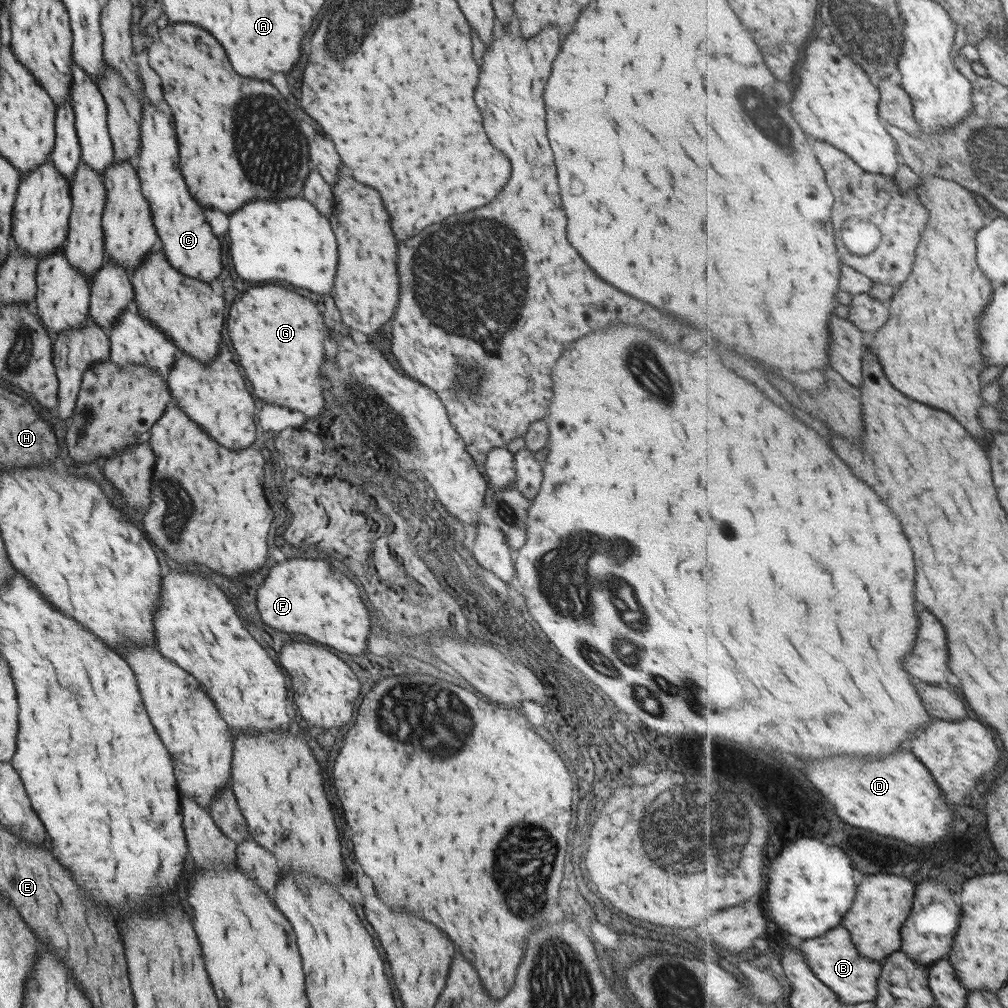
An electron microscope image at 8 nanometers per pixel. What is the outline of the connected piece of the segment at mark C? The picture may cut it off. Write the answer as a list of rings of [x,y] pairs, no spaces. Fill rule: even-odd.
[[[146,100],[148,106],[144,106],[141,118],[141,141],[138,155],[135,159],[136,171],[141,182],[141,191],[145,199],[150,205],[152,222],[157,230],[159,241],[162,244],[161,249],[167,258],[167,261],[178,272],[197,278],[204,283],[212,282],[214,278],[220,276],[222,272],[222,250],[218,237],[211,231],[210,225],[204,217],[205,208],[192,196],[184,175],[180,172],[180,164],[178,164],[178,142],[176,136],[170,128],[170,118],[164,116],[156,106],[152,106]]]

